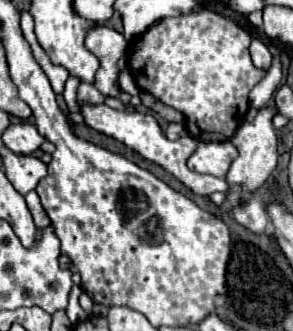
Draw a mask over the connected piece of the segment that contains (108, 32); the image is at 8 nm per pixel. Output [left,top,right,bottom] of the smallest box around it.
[86,26,128,100]

